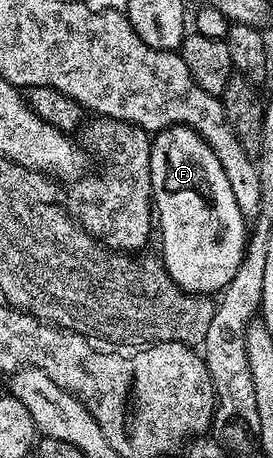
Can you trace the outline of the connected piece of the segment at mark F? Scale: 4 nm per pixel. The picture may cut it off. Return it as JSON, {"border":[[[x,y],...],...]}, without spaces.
{"border":[[[167,127],[165,131],[155,132],[151,141],[152,202],[154,215],[158,220],[158,239],[160,235],[161,247],[159,250],[162,252],[164,267],[184,291],[206,296],[211,296],[212,291],[223,292],[234,273],[238,273],[238,265],[244,256],[250,231],[246,226],[244,214],[238,209],[238,201],[234,201],[230,181],[222,169],[222,161],[214,157],[211,145],[189,127]]]}

